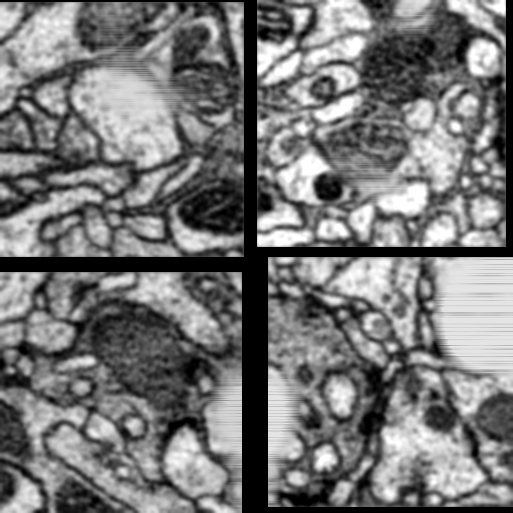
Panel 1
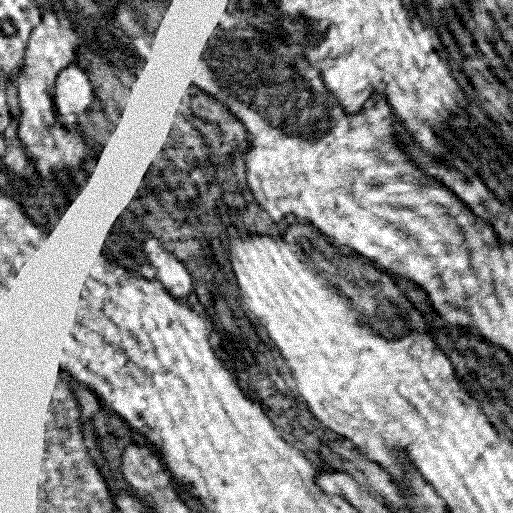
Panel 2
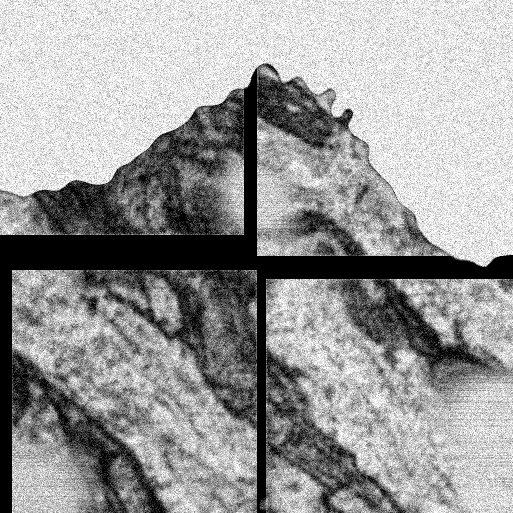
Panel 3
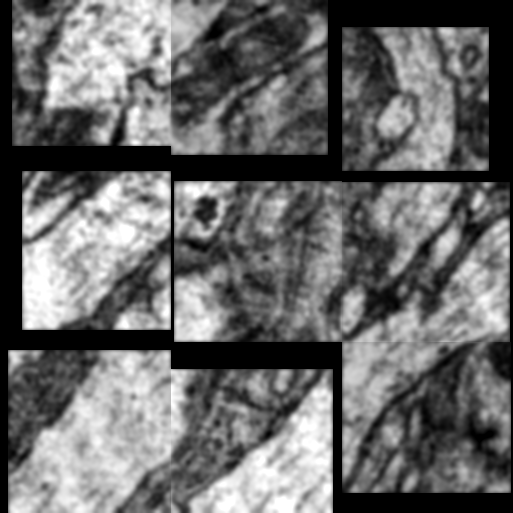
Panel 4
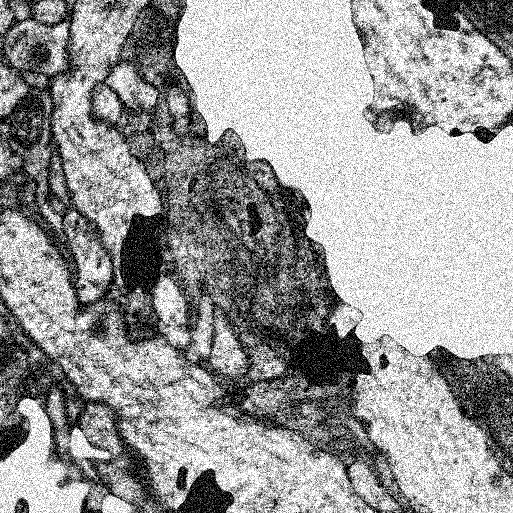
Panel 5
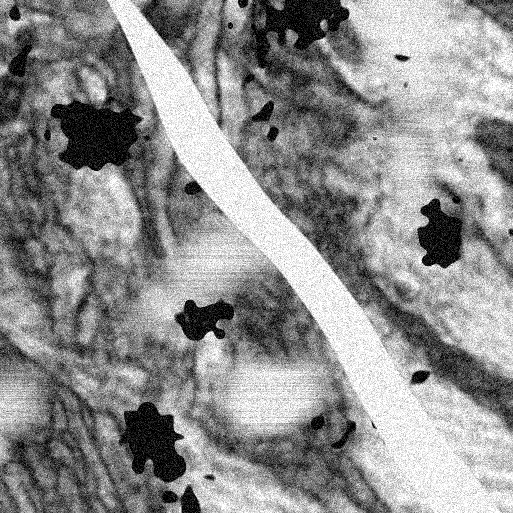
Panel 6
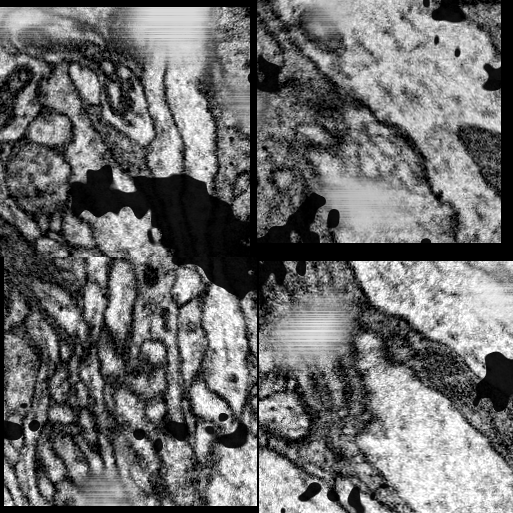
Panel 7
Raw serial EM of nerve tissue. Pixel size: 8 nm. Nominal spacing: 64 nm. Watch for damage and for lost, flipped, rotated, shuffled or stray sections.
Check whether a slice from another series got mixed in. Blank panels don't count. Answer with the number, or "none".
1

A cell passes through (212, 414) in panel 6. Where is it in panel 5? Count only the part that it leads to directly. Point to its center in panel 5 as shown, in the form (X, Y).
(228, 361)

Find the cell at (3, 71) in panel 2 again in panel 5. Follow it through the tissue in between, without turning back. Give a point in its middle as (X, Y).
(28, 46)

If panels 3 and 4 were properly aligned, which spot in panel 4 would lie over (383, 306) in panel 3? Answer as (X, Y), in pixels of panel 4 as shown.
(158, 265)

